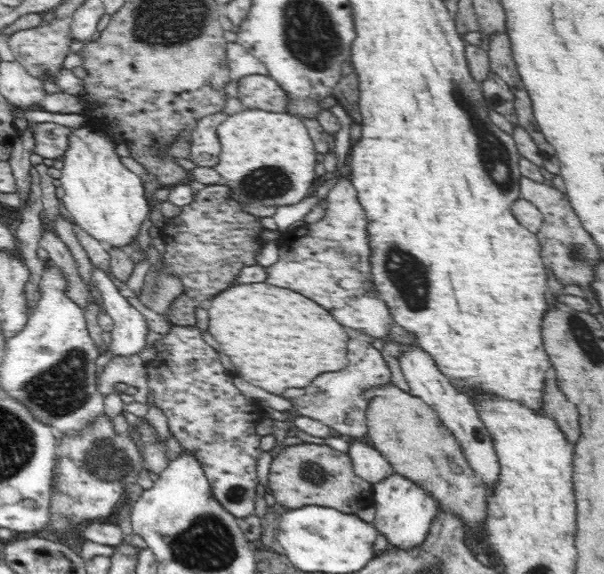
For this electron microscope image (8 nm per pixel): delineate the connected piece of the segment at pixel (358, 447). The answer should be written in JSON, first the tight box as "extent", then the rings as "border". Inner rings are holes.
{"extent":[349,439,395,484],"border":[[[359,439],[349,443],[349,457],[353,461],[354,472],[370,484],[377,483],[395,472],[381,452],[365,442],[359,442]]]}

